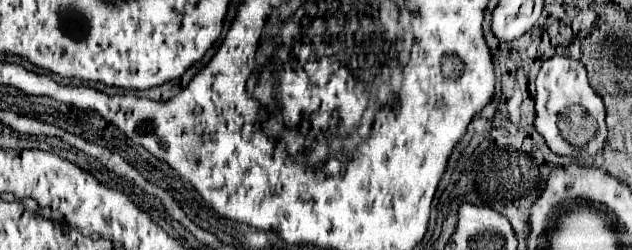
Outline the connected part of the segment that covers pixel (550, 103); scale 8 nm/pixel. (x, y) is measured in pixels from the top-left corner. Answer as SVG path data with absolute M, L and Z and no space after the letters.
M554 56L550 60L544 60L542 62L542 70L536 78L536 130L544 136L548 148L558 154L558 156L568 156L568 158L580 158L580 150L576 150L574 146L570 146L562 136L560 136L560 130L558 130L558 122L560 122L560 116L574 108L574 106L582 106L590 116L594 116L596 124L598 124L598 132L596 136L590 140L590 144L582 150L586 152L588 156L594 156L598 154L604 144L606 144L606 138L608 138L608 128L606 128L606 108L604 108L604 102L600 98L600 94L596 94L588 82L588 76L586 76L586 70L580 62L576 62L574 58L566 58L566 56Z

